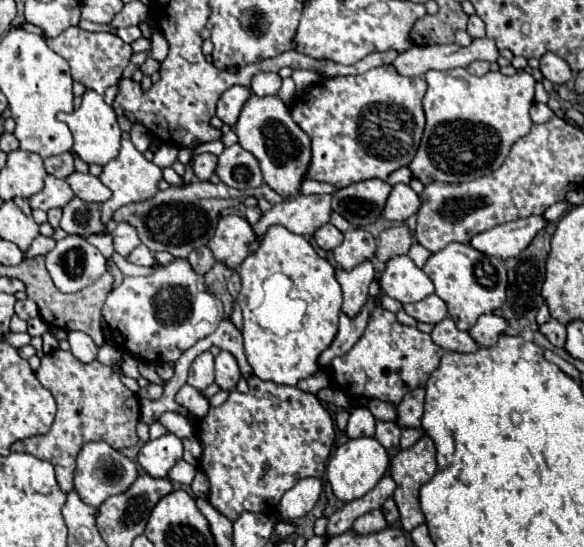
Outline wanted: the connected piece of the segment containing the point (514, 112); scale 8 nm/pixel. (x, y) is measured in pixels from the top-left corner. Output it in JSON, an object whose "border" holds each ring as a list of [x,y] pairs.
{"border":[[[457,67],[449,71],[427,71],[425,81],[427,93],[423,97],[423,109],[427,125],[417,155],[409,163],[413,177],[423,185],[433,181],[473,181],[497,171],[511,145],[525,137],[533,125],[529,109],[533,105],[535,79],[527,71],[519,71],[511,77],[501,71],[489,71],[477,77]]]}

